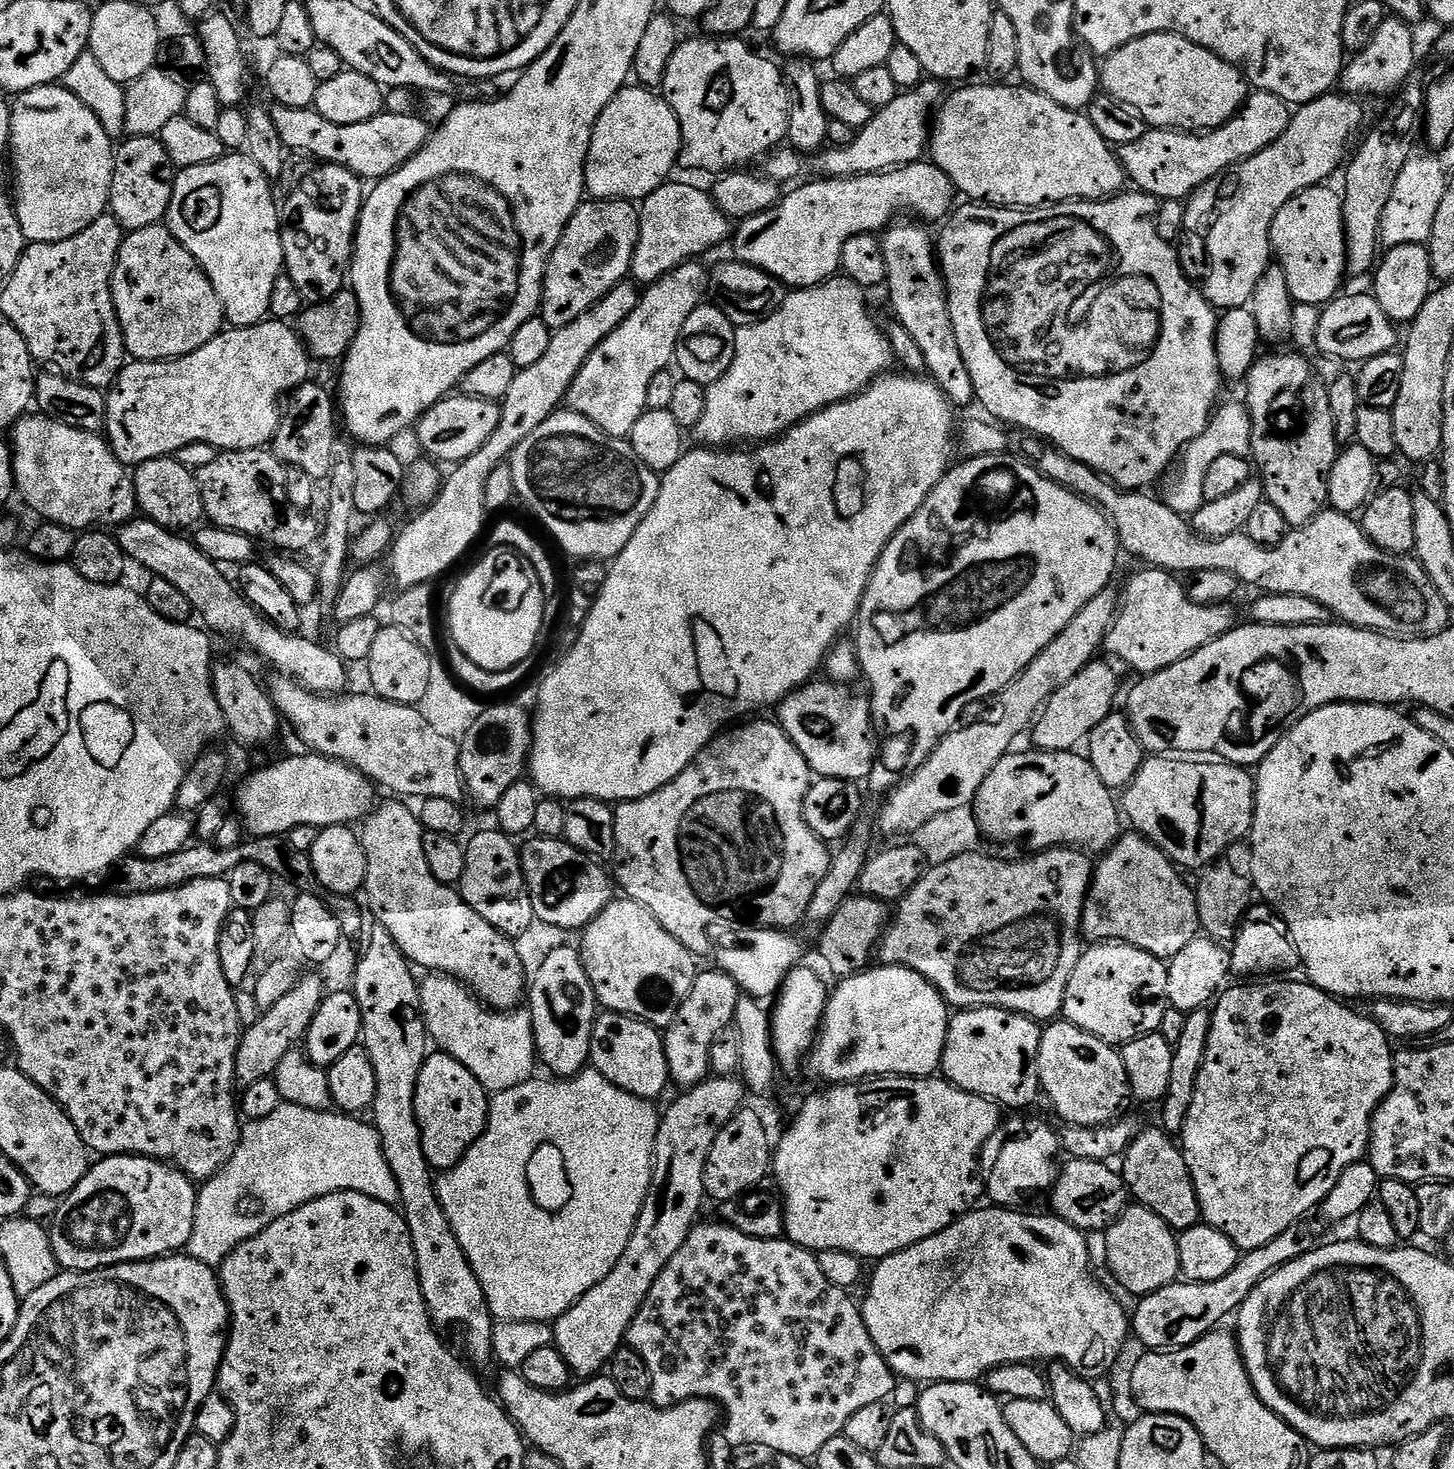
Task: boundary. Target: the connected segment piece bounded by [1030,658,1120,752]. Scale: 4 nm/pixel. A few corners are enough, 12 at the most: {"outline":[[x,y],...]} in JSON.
{"outline":[[1097,658],[1048,699],[1030,732],[1071,752],[1117,707],[1120,680]]}

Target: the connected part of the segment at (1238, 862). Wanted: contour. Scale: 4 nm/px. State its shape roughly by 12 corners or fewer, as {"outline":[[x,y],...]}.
{"outline":[[1232,844],[1195,887],[1203,933],[1233,941],[1254,900],[1253,858]]}

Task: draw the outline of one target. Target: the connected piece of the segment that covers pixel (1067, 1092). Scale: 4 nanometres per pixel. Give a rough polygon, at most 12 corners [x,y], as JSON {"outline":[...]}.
{"outline":[[1067,1022],[1041,1031],[1042,1091],[1096,1128],[1130,1093],[1119,1051]]}

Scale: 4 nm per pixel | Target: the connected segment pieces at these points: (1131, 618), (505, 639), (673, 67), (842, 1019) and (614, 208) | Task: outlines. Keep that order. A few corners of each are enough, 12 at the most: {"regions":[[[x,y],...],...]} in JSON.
{"regions":[[[1175,575],[1128,580],[1106,652],[1166,670],[1237,627]],[[503,546],[453,590],[448,628],[495,674],[537,651],[544,591]],[[677,44],[662,85],[682,164],[744,170],[787,141],[781,65]],[[881,963],[831,989],[810,1053],[828,1086],[928,1078],[950,1005]],[[581,203],[544,272],[539,315],[574,322],[631,273],[640,214]]]}

